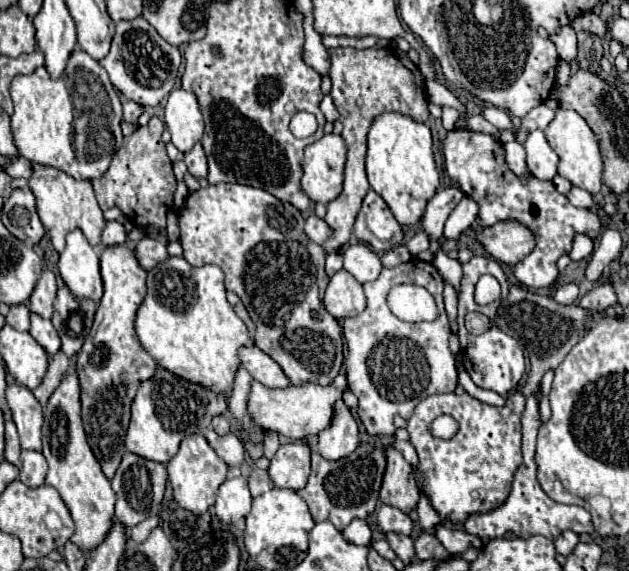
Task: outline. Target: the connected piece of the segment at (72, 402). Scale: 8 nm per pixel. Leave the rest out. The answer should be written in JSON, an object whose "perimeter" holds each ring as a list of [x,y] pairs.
{"perimeter":[[[76,374],[64,376],[60,386],[52,392],[48,400],[42,424],[42,454],[48,460],[46,484],[58,490],[76,524],[76,532],[70,540],[82,552],[94,550],[106,538],[112,526],[116,494],[110,488],[110,480],[102,474],[102,468],[96,462],[84,434],[80,418],[80,382]]]}

